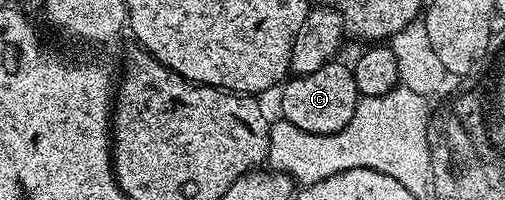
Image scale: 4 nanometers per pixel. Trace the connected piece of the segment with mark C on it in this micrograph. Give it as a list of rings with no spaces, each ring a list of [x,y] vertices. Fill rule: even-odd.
[[[338,59],[330,61],[324,67],[320,67],[320,71],[312,71],[312,75],[291,76],[281,86],[281,116],[285,121],[300,127],[300,131],[320,135],[328,135],[348,127],[358,106],[360,94],[356,87],[353,68],[349,64],[341,65],[340,62]]]

